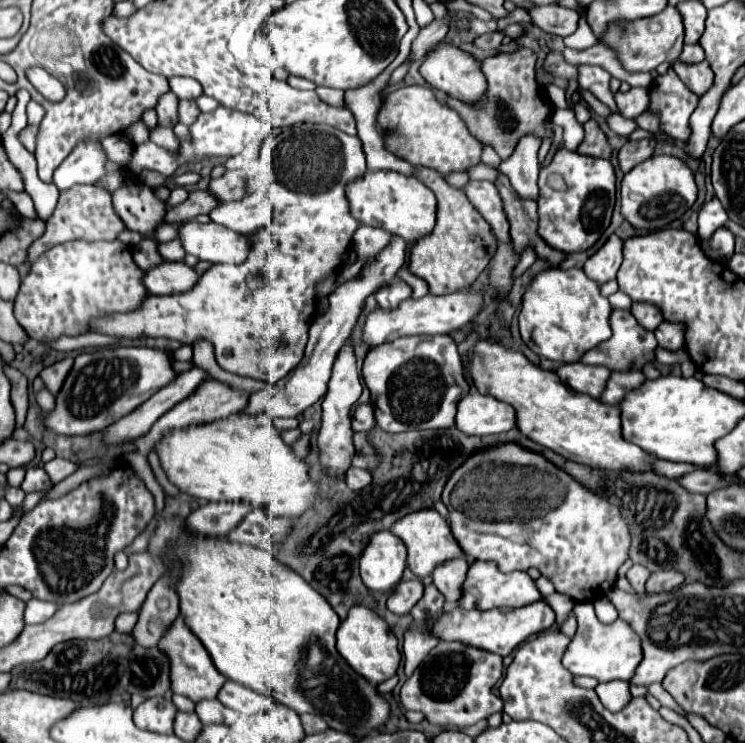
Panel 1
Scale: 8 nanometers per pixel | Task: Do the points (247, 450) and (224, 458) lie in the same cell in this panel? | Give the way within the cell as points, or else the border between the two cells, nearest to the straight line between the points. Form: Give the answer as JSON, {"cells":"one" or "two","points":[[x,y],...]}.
{"cells":"one","points":[[235,458]]}

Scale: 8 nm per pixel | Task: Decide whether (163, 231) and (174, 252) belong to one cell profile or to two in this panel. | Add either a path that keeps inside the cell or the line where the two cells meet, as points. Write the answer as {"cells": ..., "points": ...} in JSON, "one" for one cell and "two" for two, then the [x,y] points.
{"cells":"two","points":[[159,244],[168,241],[173,241],[174,239],[179,238]]}

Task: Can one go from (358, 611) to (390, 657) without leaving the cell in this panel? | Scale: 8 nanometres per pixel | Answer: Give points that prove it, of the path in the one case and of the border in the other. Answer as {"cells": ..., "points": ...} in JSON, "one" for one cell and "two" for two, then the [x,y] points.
{"cells":"one","points":[[378,631],[388,658]]}

